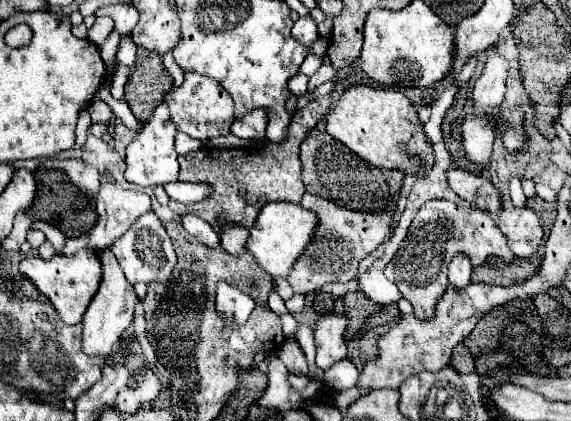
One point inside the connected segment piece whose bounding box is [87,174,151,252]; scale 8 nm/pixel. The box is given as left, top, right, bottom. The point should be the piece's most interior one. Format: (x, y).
(118, 208)

